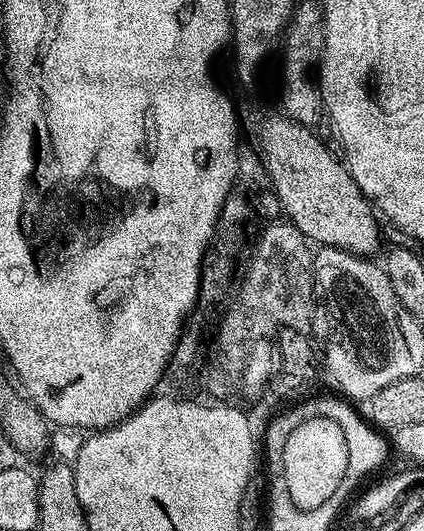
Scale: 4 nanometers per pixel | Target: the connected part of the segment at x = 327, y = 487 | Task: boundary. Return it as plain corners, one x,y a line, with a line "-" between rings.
308,419
288,435
288,443
284,443
284,479
298,509
315,509
320,503
328,503
344,479
344,471
348,471
346,432
332,419

